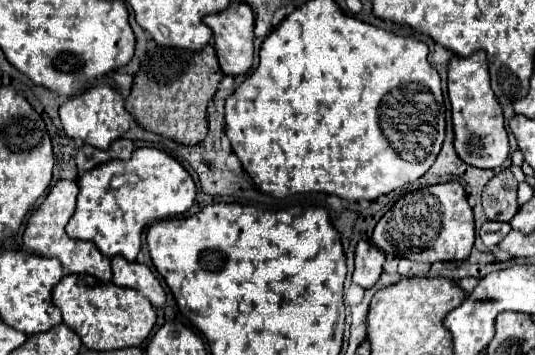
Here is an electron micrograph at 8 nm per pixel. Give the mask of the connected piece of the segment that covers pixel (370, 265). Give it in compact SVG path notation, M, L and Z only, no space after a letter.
M359 240L357 250L355 250L355 272L353 272L353 282L359 284L361 288L371 288L379 280L383 272L383 262L385 254L375 248L369 240Z

